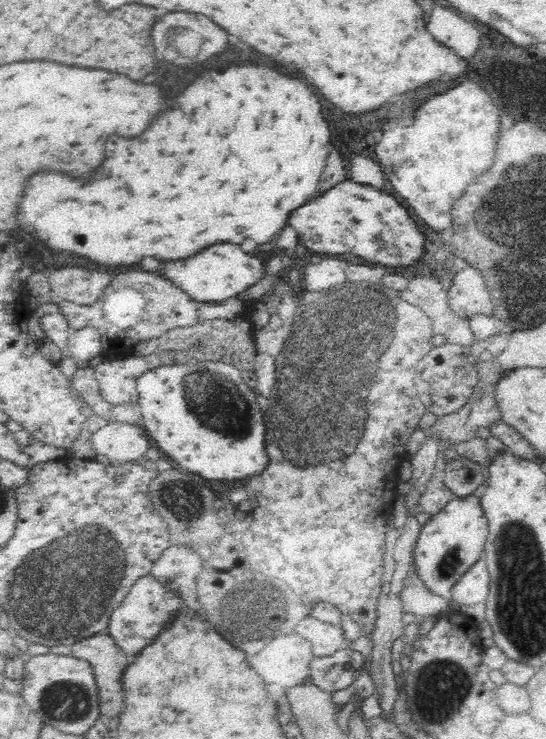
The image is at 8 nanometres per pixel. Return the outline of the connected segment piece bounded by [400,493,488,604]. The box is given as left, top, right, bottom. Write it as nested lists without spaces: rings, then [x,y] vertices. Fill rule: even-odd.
[[[477,495],[455,496],[443,508],[432,516],[425,517],[415,530],[409,530],[406,534],[402,534],[400,538],[410,544],[404,546],[404,552],[410,552],[410,564],[412,566],[412,575],[416,573],[418,579],[424,583],[424,587],[434,595],[443,597],[447,604],[451,604],[451,590],[458,582],[458,579],[482,556],[484,548],[484,540],[488,534],[488,521],[484,517],[483,509],[479,504]]]

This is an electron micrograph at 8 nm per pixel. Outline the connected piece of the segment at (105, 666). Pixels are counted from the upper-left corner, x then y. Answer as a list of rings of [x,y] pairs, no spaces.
[[[97,634],[90,638],[78,641],[71,646],[67,652],[76,659],[86,661],[96,681],[96,694],[98,695],[98,712],[101,717],[108,719],[108,722],[114,722],[119,716],[124,699],[122,699],[122,689],[120,689],[120,672],[128,664],[127,656],[121,648],[114,642],[110,635]]]

